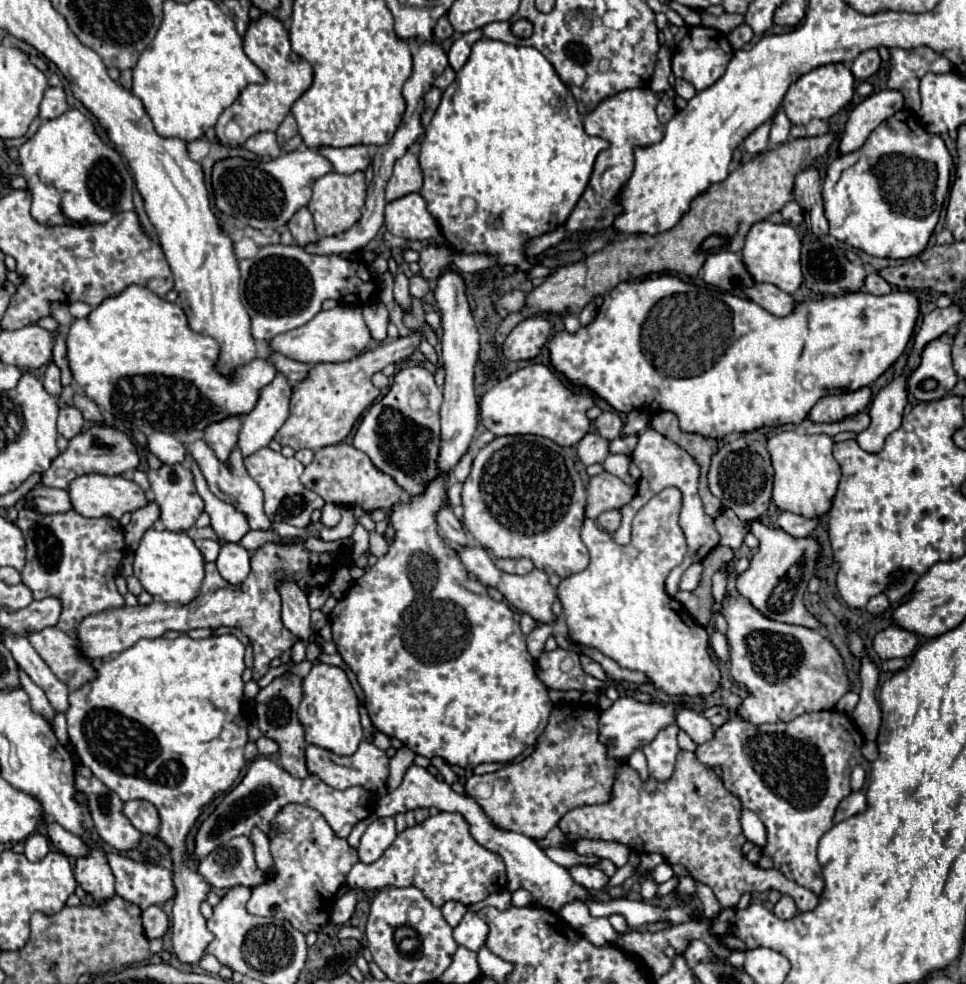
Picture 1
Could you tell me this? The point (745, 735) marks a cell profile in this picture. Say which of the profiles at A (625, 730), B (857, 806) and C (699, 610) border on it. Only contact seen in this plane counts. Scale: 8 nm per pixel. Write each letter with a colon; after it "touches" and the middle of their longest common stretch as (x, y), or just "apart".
A: apart
B: touches (838, 805)
C: apart

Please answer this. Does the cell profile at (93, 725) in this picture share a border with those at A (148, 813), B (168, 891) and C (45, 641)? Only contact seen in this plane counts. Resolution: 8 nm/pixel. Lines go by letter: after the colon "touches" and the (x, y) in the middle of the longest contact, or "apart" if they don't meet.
A: touches (153, 805)
B: touches (174, 884)
C: touches (88, 681)

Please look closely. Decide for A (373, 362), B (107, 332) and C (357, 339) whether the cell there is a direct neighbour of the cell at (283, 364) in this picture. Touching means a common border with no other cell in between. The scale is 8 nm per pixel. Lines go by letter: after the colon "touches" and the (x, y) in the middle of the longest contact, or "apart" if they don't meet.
A: touches (305, 378)
B: touches (272, 363)
C: touches (293, 358)

